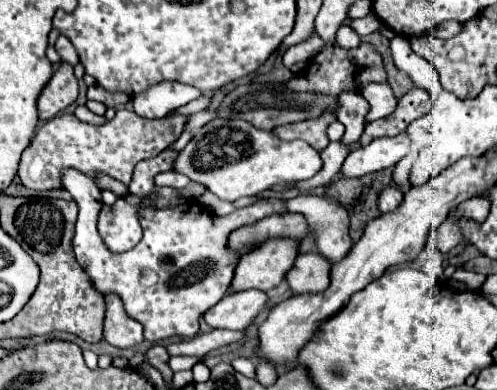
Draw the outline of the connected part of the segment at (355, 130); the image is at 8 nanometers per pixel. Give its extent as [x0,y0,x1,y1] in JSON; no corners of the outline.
[338,92,370,146]

